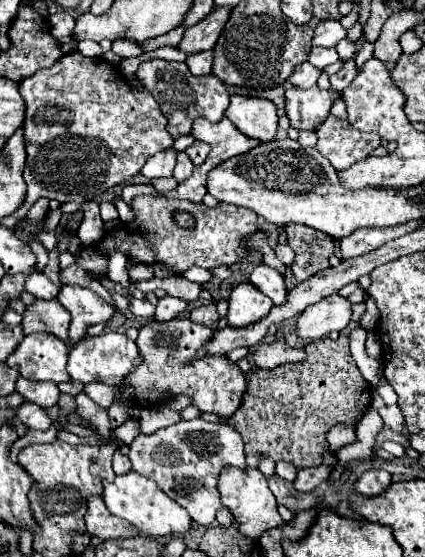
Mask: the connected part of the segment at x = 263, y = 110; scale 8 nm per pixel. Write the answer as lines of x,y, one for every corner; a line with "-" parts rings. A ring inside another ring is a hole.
234,95
226,111
226,117
236,125
240,133
244,133
250,139
256,139
260,143
276,139
278,113
276,105
268,99

